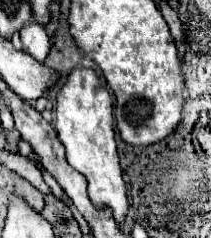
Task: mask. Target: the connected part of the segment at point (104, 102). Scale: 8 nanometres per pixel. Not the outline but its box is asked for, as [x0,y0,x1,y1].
[53,68,127,222]

